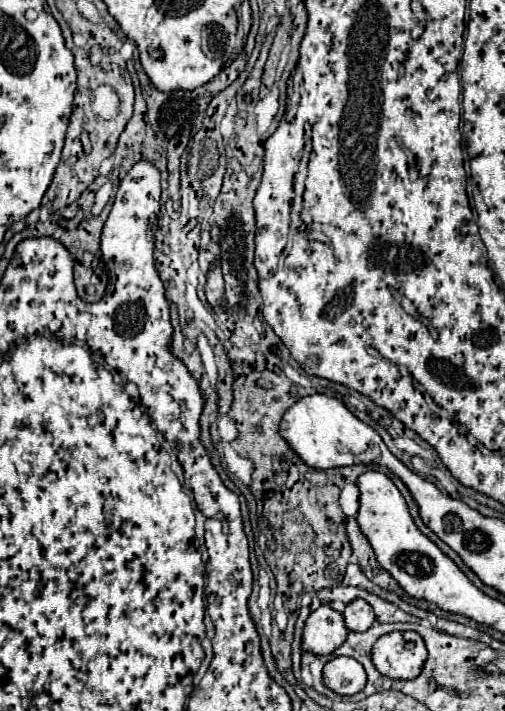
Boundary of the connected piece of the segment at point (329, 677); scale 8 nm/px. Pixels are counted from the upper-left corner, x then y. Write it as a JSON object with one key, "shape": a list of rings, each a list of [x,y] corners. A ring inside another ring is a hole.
{"shape":[[[334,657],[324,667],[324,685],[340,695],[354,695],[364,689],[366,671],[352,657]]]}

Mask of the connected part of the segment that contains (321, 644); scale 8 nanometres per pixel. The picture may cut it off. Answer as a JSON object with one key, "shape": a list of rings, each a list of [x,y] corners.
{"shape":[[[320,605],[316,611],[310,613],[306,619],[304,635],[302,635],[302,649],[314,655],[330,655],[338,649],[348,635],[344,617],[328,605]]]}

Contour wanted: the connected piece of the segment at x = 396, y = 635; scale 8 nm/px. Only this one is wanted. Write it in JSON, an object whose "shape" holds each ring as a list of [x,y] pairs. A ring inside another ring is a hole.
{"shape":[[[394,631],[382,635],[372,649],[376,669],[392,679],[418,677],[424,667],[424,659],[428,659],[428,649],[416,631]]]}

